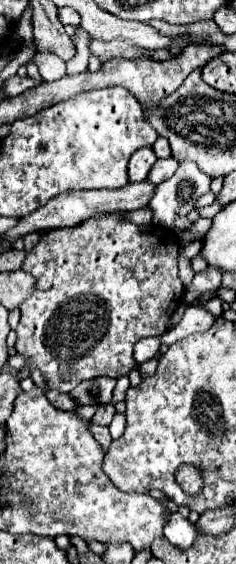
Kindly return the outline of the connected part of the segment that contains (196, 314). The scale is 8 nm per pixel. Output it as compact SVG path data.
M199 304L187 306L187 310L185 310L183 318L179 320L179 324L173 326L173 328L169 328L169 330L161 336L161 342L167 344L167 346L171 346L171 344L179 342L181 338L185 338L185 336L189 336L189 334L209 330L209 328L213 326L213 322L215 322L215 316L209 314L205 308L201 308Z

